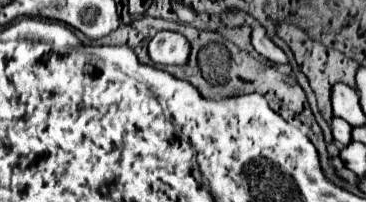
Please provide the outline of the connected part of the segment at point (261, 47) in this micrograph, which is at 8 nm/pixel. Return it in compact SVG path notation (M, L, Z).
M255 25L255 27L253 27L251 43L253 43L253 47L255 47L255 51L257 51L259 55L267 57L267 59L273 61L275 65L285 65L285 63L289 63L287 55L285 55L273 41L269 41L269 37L265 35L265 29L263 29L261 25Z

